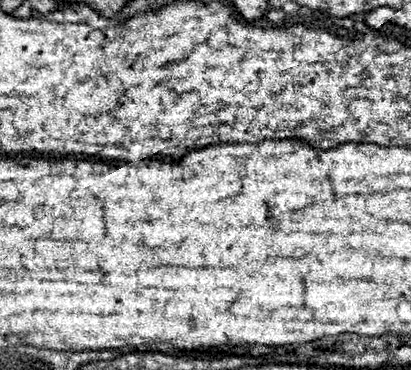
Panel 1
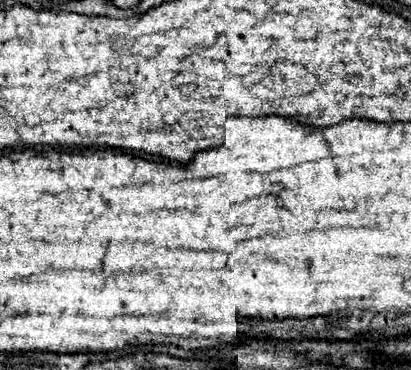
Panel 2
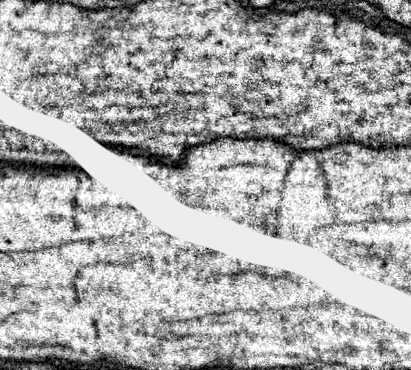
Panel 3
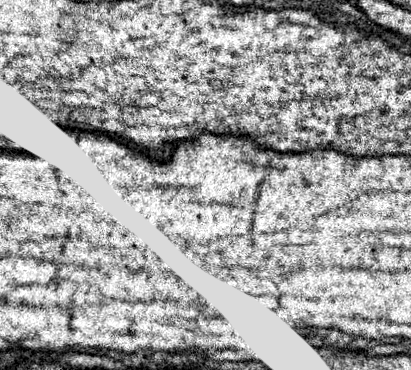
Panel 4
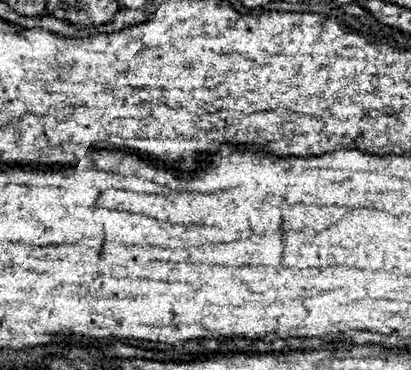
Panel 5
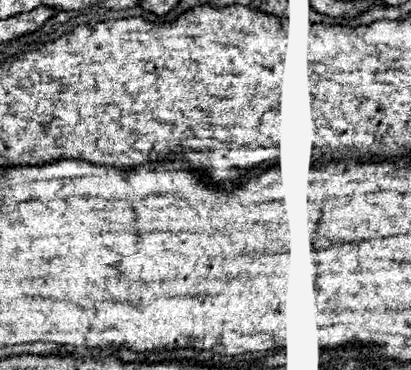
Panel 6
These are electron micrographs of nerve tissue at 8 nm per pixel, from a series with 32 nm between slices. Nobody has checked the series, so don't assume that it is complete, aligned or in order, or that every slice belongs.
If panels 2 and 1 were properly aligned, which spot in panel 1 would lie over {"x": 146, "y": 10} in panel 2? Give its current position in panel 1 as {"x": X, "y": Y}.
{"x": 126, "y": 20}

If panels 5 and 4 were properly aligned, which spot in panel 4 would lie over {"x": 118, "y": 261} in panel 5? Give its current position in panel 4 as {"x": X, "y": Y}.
{"x": 79, "y": 262}

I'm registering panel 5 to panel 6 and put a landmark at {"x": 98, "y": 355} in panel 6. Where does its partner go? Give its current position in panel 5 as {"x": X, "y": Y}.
{"x": 301, "y": 344}

